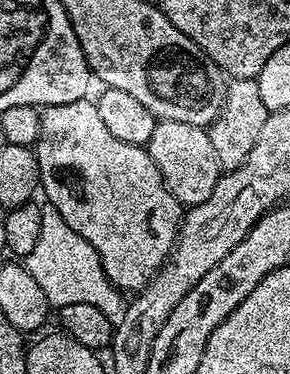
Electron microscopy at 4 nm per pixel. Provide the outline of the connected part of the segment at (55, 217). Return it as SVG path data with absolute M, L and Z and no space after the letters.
M43 203L40 214L40 239L36 241L36 247L32 249L32 254L24 257L24 263L28 274L36 278L36 283L40 285L40 290L44 290L44 298L55 309L64 306L73 306L76 302L85 302L88 306L96 306L96 310L101 310L104 318L114 325L124 322L124 314L128 303L127 297L111 282L108 274L104 274L104 266L100 262L100 256L51 204Z

